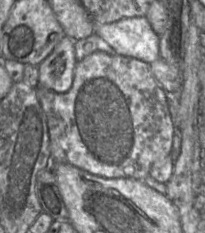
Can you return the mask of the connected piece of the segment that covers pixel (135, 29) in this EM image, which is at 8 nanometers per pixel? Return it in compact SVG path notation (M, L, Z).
M146 16L122 18L107 24L94 22L93 29L116 54L149 64L160 58L159 36Z

